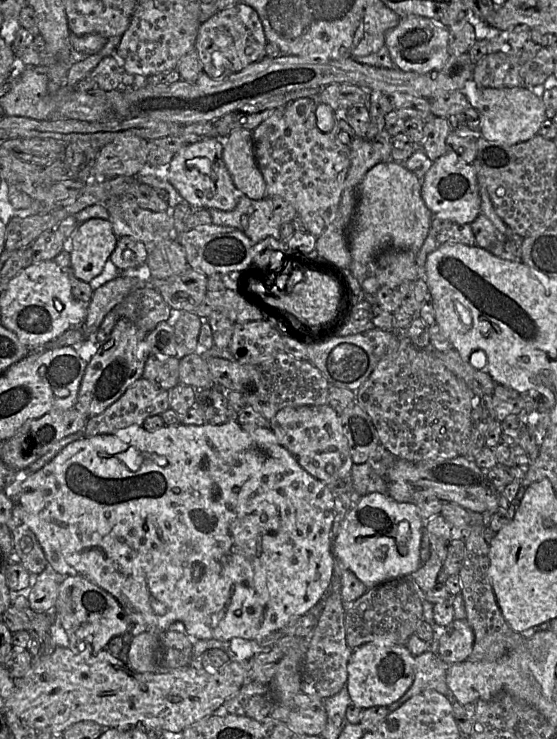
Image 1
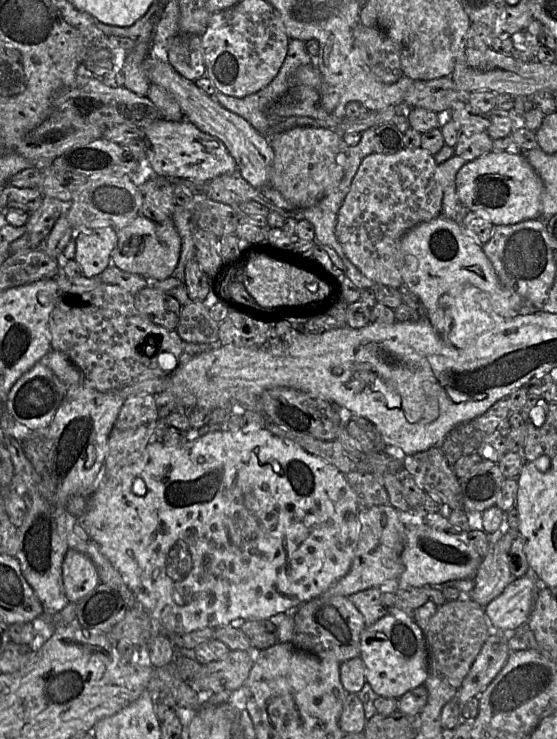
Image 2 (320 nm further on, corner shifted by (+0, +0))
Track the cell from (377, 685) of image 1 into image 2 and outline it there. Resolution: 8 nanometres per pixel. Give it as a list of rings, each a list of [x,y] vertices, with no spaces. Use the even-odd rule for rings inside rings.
[[[387,614],[377,620],[370,626],[365,626],[364,631],[361,635],[360,639],[360,658],[362,659],[365,667],[365,677],[366,682],[372,687],[373,691],[380,697],[387,697],[387,698],[396,698],[399,699],[403,694],[411,689],[415,689],[420,685],[423,685],[425,680],[429,675],[428,670],[428,655],[427,655],[427,646],[425,641],[425,633],[419,627],[419,625],[415,622],[413,618],[396,618],[391,614]]]

